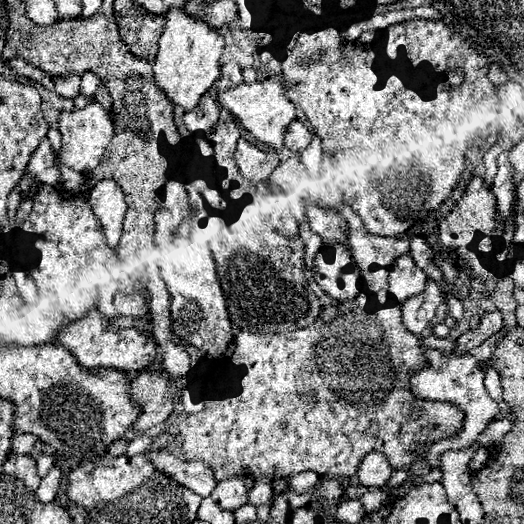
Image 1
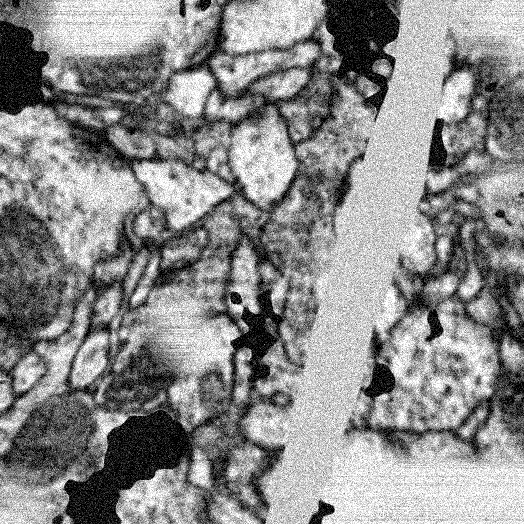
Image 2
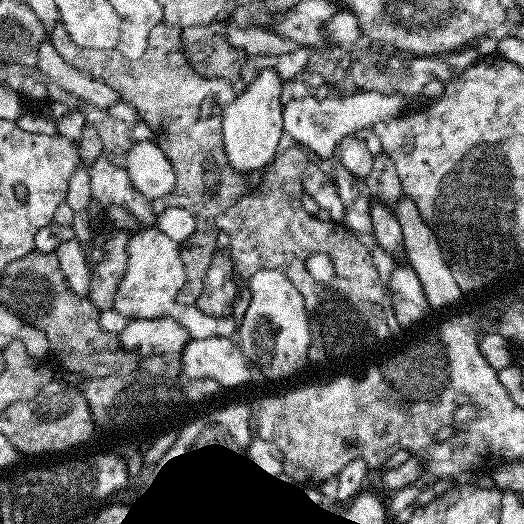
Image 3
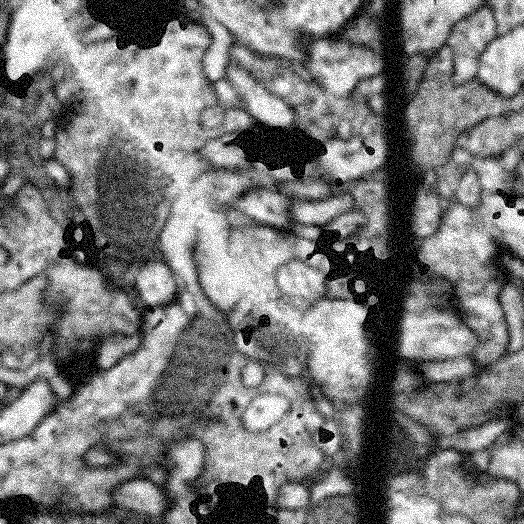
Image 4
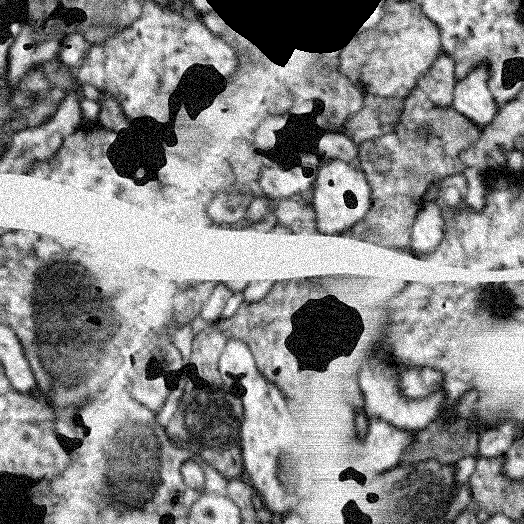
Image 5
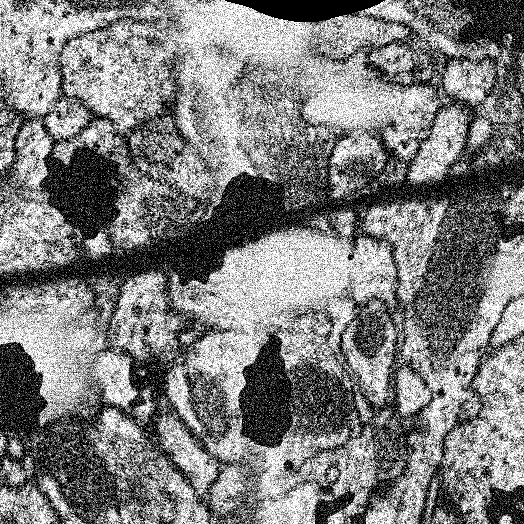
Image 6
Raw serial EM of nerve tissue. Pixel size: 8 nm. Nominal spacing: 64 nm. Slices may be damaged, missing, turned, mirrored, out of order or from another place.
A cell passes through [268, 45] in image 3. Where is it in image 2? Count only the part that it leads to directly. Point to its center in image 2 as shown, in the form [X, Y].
[277, 87]

